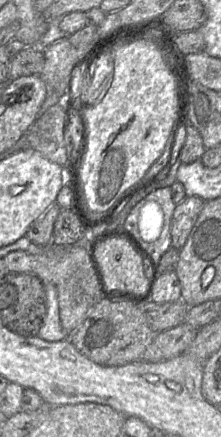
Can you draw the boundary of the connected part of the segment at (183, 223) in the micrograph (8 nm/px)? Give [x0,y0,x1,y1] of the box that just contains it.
[171,197,205,249]

